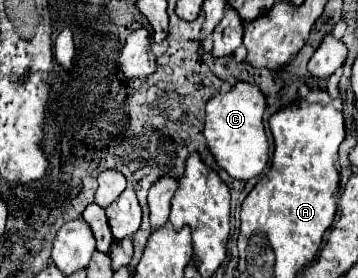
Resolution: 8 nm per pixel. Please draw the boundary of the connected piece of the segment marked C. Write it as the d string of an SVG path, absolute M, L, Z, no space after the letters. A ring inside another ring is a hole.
M237 82L231 90L213 96L205 110L203 136L209 152L219 168L223 168L235 180L249 180L259 176L269 160L269 140L263 130L265 96L257 86Z

